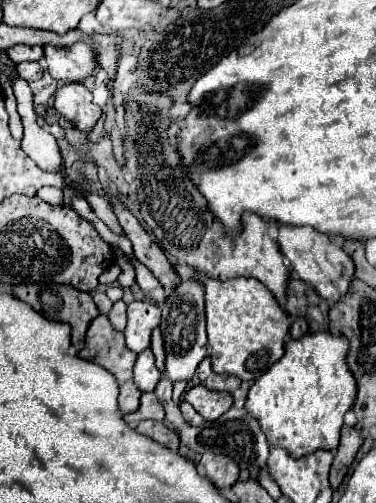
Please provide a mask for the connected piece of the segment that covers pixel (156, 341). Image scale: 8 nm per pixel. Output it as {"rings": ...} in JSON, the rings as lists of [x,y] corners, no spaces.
{"rings":[[[159,329],[153,331],[151,349],[155,351],[155,359],[157,359],[157,367],[159,367],[159,371],[163,371],[163,359],[165,359],[165,355],[163,355],[163,339],[161,339],[161,331],[159,331]]]}

